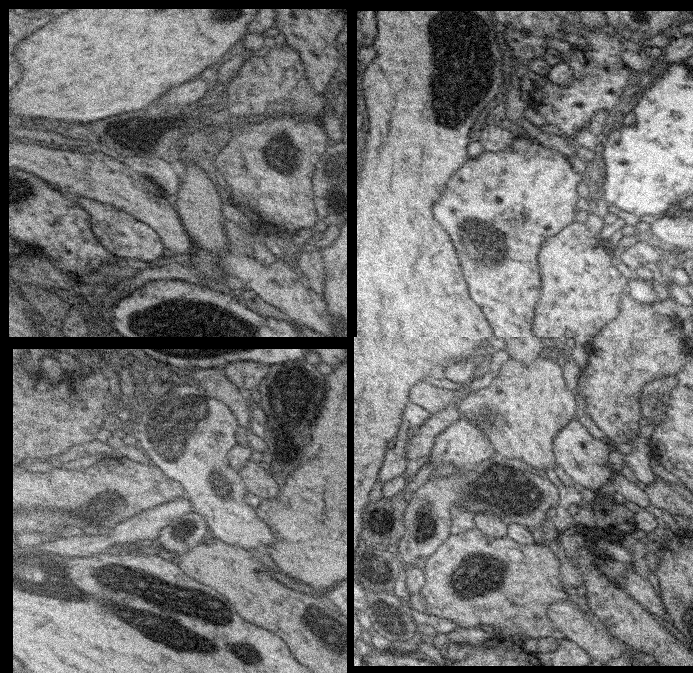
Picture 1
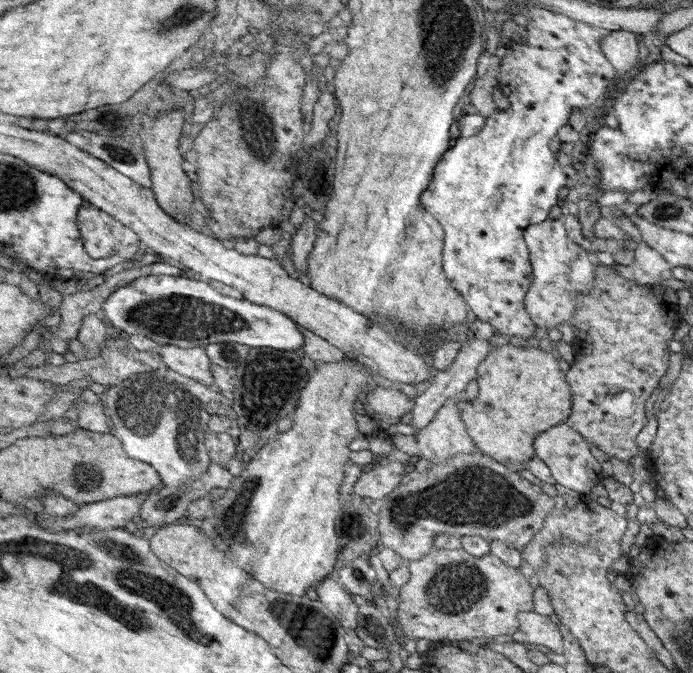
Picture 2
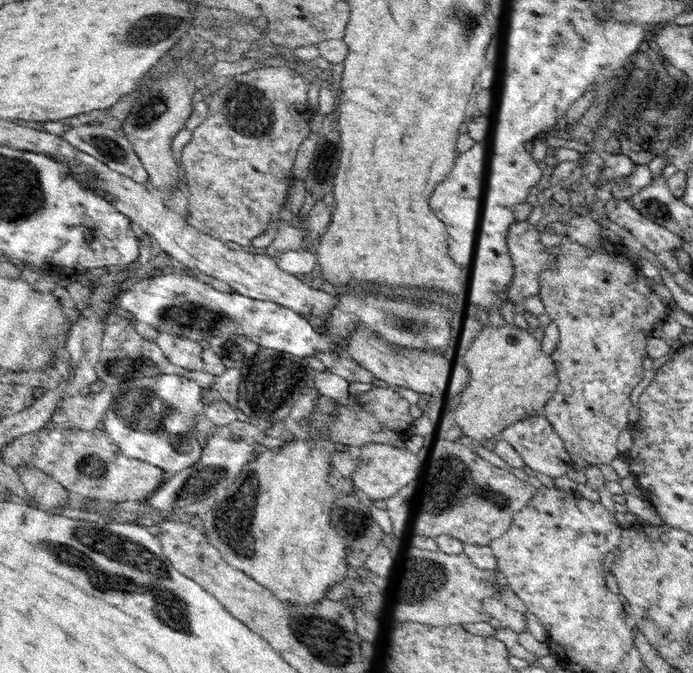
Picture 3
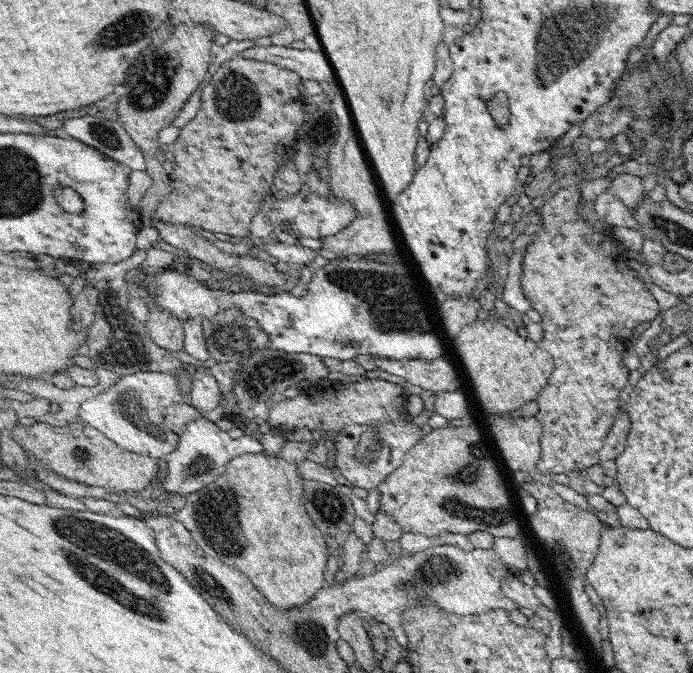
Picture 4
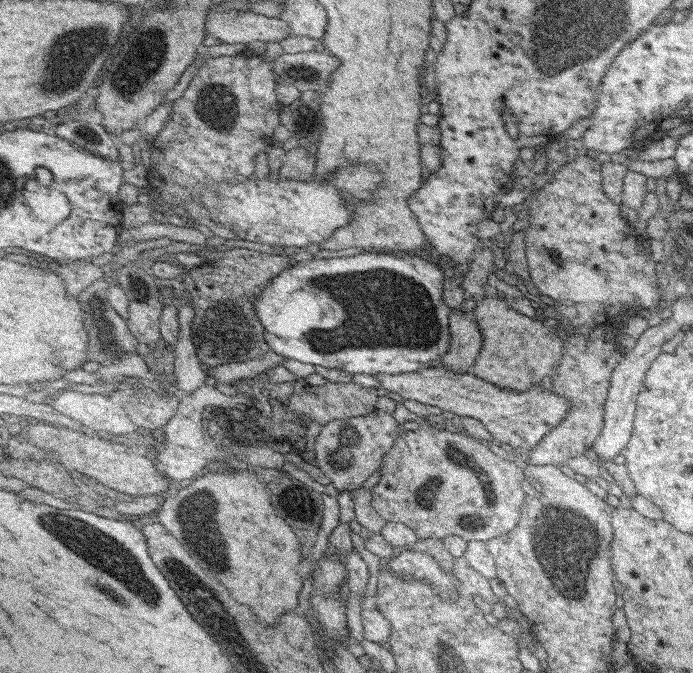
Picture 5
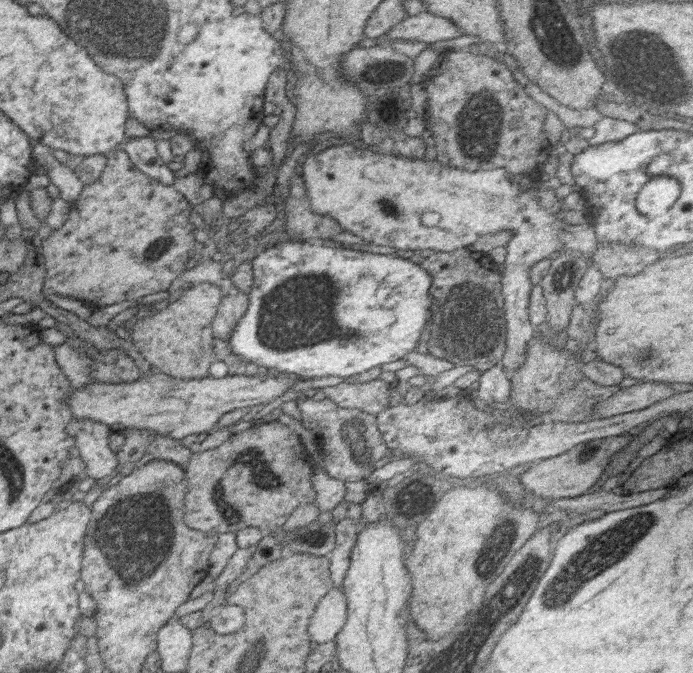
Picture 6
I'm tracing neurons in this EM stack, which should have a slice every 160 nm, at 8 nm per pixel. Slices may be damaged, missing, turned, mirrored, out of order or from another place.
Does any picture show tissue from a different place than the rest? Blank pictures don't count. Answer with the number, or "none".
none

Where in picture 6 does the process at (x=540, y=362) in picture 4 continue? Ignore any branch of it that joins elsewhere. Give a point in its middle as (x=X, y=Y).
(x=178, y=342)

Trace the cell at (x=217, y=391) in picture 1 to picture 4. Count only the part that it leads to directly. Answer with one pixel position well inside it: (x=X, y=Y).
(x=167, y=330)

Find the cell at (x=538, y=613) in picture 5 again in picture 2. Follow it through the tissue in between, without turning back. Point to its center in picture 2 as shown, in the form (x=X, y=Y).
(x=579, y=549)

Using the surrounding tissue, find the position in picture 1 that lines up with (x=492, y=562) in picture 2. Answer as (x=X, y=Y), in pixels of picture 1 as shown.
(x=500, y=547)

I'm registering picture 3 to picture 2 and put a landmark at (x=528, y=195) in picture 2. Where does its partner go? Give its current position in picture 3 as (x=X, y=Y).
(x=512, y=192)

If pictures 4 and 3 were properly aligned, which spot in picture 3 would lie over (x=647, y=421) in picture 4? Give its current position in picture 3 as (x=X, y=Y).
(x=648, y=414)

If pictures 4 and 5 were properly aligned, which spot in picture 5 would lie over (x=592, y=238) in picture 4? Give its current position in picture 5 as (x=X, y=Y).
(x=608, y=231)

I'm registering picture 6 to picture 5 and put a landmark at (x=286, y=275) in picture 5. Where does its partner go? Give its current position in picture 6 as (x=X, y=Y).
(x=406, y=275)

